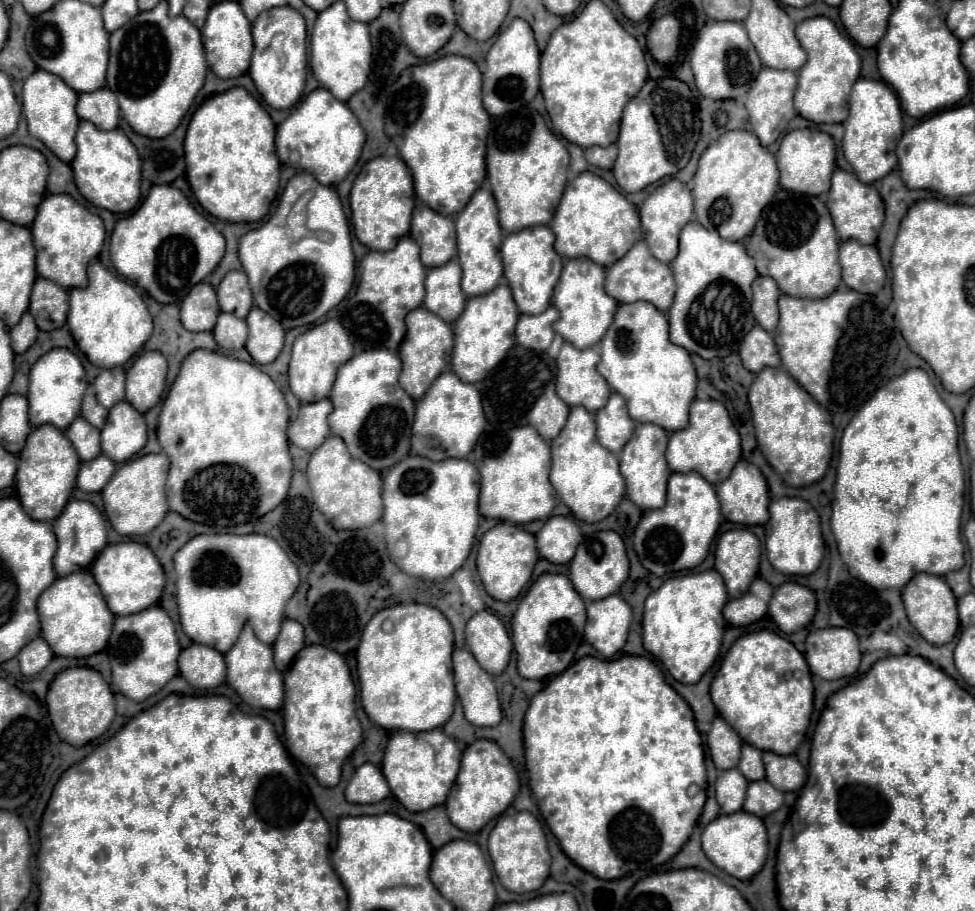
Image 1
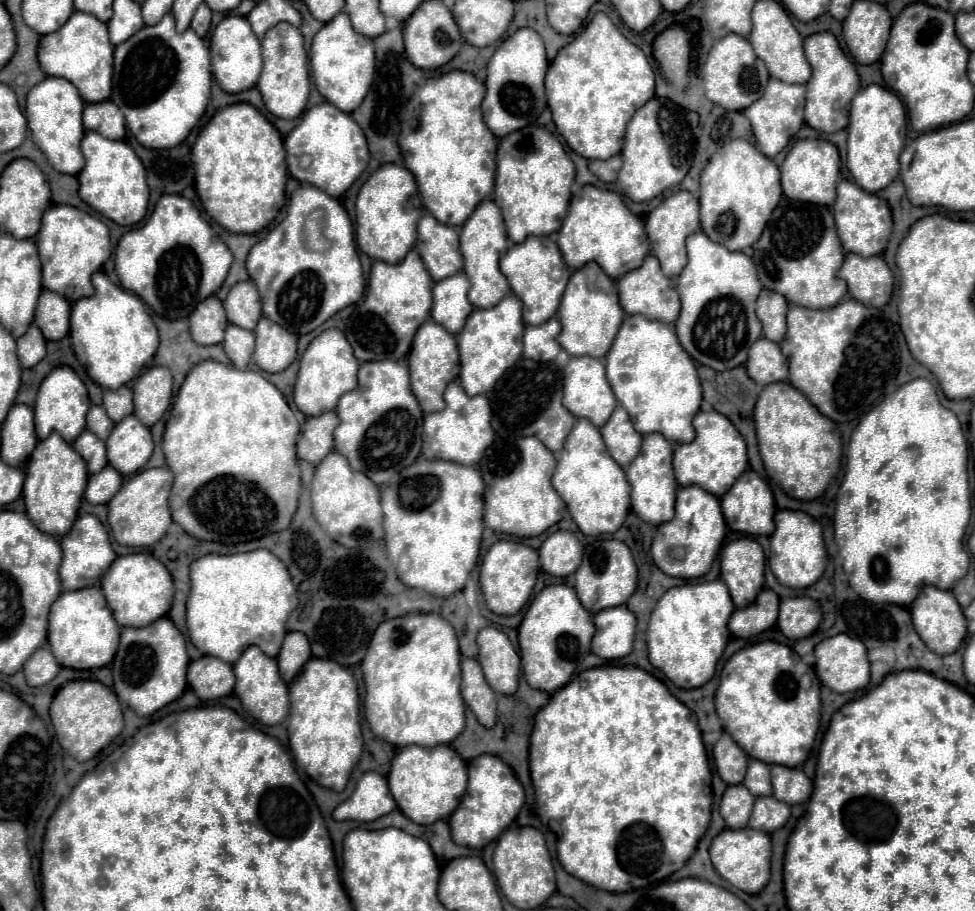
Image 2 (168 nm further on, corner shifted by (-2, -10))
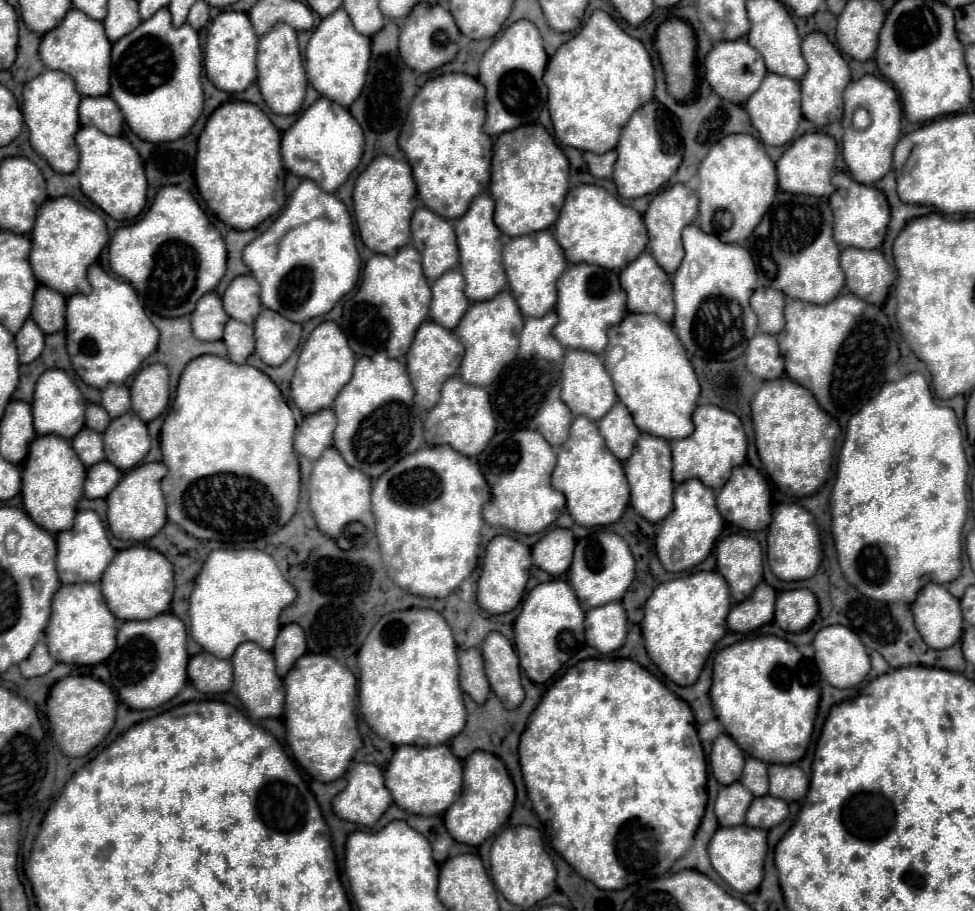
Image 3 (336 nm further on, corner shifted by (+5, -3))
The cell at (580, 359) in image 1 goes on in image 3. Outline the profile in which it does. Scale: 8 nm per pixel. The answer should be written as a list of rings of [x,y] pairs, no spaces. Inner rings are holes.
[[[567,350],[563,360],[563,372],[561,372],[561,400],[569,404],[569,410],[575,416],[601,420],[601,416],[609,412],[609,408],[617,402],[617,396],[613,392],[613,380],[605,370],[603,358],[599,354],[585,350]]]

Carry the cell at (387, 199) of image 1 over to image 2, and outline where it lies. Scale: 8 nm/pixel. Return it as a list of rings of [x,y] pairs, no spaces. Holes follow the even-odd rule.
[[[396,163],[378,167],[356,199],[356,241],[362,253],[386,263],[398,263],[416,241],[416,223],[424,213],[414,175]]]

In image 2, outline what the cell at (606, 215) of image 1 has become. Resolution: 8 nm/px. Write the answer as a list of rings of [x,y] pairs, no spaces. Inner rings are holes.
[[[584,185],[572,195],[568,215],[558,231],[558,247],[568,267],[580,269],[594,261],[612,279],[640,267],[650,251],[642,221],[624,205],[622,197],[616,191],[604,191],[594,185]]]

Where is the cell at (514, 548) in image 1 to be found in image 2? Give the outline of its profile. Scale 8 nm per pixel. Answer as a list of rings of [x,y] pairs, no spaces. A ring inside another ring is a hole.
[[[496,541],[486,551],[480,567],[480,587],[486,607],[498,615],[516,615],[532,595],[538,569],[538,553],[532,547],[514,541]]]

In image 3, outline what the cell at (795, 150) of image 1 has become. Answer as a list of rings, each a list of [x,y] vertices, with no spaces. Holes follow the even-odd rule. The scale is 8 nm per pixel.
[[[803,134],[797,138],[785,154],[777,162],[777,176],[779,176],[779,188],[791,194],[809,194],[809,196],[831,196],[831,176],[833,166],[837,158],[837,142],[829,134]]]

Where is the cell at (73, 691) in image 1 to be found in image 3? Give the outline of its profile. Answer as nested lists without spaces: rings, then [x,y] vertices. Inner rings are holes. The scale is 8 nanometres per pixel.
[[[65,676],[59,680],[47,700],[47,716],[53,728],[53,736],[65,756],[79,758],[89,754],[113,728],[115,724],[117,698],[113,690],[93,676]]]

